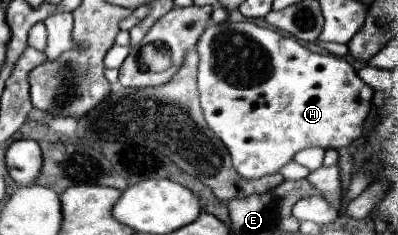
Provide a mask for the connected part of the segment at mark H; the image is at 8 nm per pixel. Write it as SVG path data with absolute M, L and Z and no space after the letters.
M244 20L244 22L224 22L224 24L214 24L210 22L208 28L204 30L204 36L200 36L200 46L196 46L196 52L200 56L200 64L198 64L198 90L200 90L200 104L202 104L202 110L204 110L204 118L210 126L210 130L226 144L230 156L232 156L232 164L234 164L234 170L244 178L244 180L258 180L262 176L268 176L268 174L276 174L284 164L288 164L302 148L310 148L310 146L318 146L318 148L334 148L334 150L340 150L340 148L346 148L346 146L352 146L362 134L364 134L364 122L370 114L370 106L372 106L372 94L374 90L364 84L356 70L352 68L350 62L346 62L344 58L340 56L334 56L334 54L318 54L318 52L312 52L308 50L306 46L302 46L296 38L288 38L288 36L280 36L276 30L270 30L270 28L260 28L256 26L254 22L250 20Z

